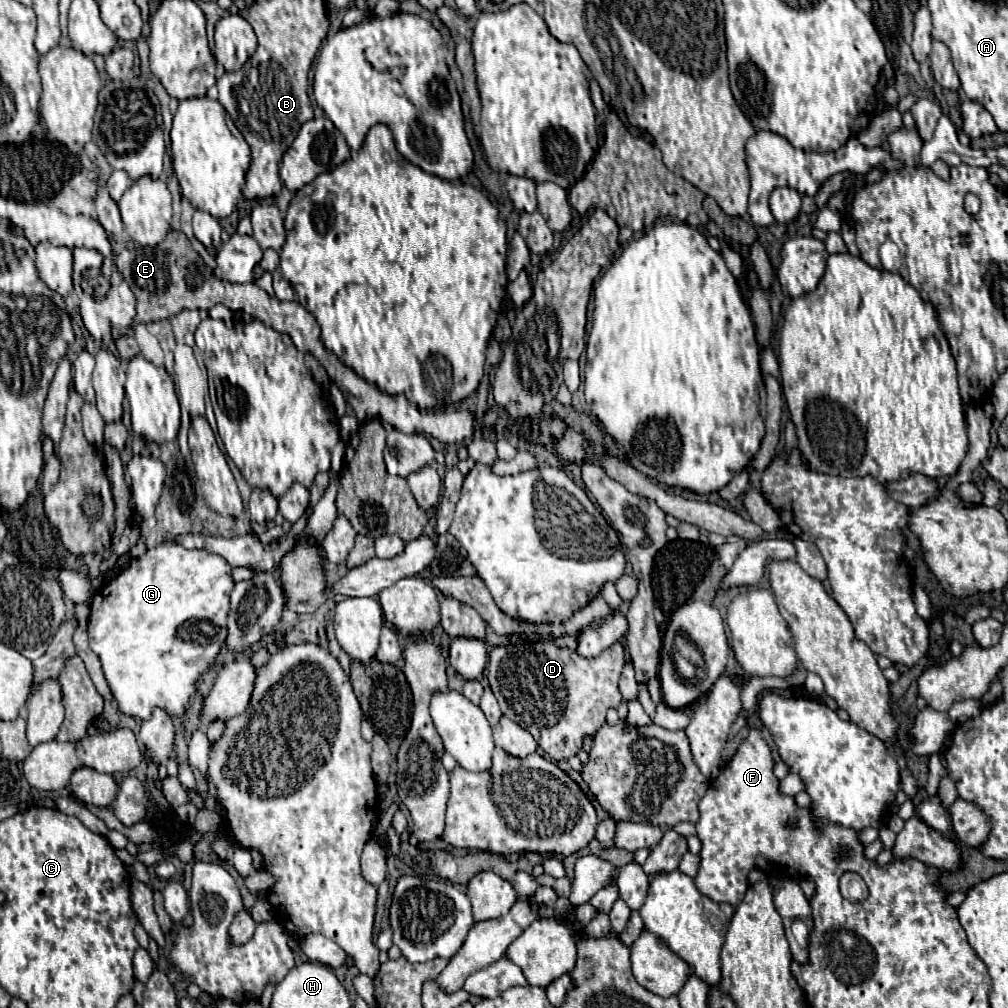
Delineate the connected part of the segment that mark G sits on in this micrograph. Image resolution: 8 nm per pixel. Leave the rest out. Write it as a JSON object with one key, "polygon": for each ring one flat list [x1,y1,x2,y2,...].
{"polygon":[[168,541,168,543,162,543,154,549,148,549,144,555,140,557,134,557,130,559,128,567,116,577,112,579,102,591,98,591,92,599,92,605,90,605,90,619,88,619,88,633,90,633,90,649,100,657,102,661,102,671,104,671,104,677,110,685,110,691,118,703,118,709,124,713,124,715,130,715,130,717,140,717,140,719,148,719,152,709,154,707,162,707,164,711,168,711,170,715,184,715,186,707,188,707,188,701,190,697,196,693,196,679,200,677,200,673,204,673,214,657,218,655,220,647,224,645,226,641,226,635,228,635,228,629,226,629,226,615,228,615,228,609,230,609,230,593,234,589,234,581,232,581,232,567,218,555,212,555,208,551,198,551,198,549,184,549,182,545,174,543,174,541]]}

